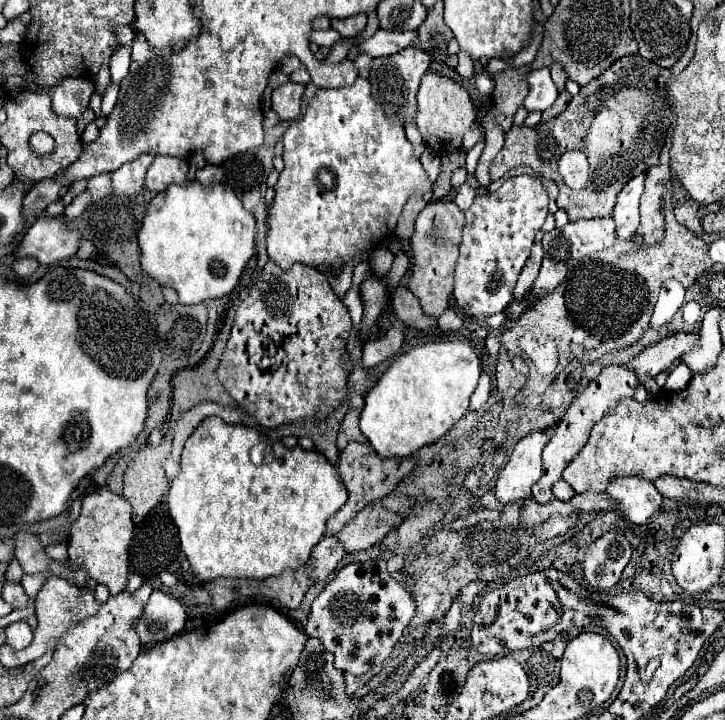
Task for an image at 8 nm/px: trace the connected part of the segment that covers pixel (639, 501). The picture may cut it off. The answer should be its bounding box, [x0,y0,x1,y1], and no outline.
[606,478,662,526]

